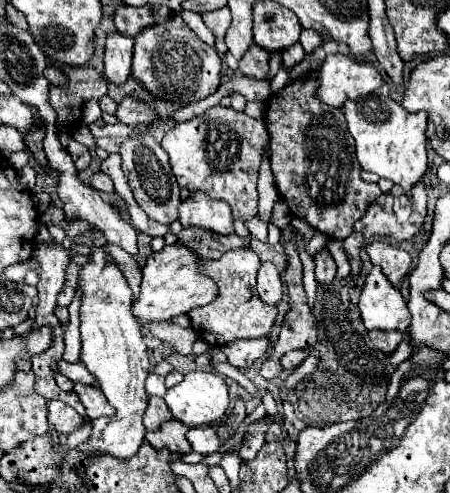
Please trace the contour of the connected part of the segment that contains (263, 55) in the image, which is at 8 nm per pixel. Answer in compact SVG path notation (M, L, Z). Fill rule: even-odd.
M251 45L239 63L239 71L251 79L267 79L269 53L259 45Z

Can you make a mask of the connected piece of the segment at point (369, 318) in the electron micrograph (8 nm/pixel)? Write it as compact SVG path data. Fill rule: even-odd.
M377 265L365 279L365 287L359 299L359 311L369 331L397 329L401 333L407 333L407 327L411 323L411 313L399 289L389 283L389 279L381 273L381 267Z

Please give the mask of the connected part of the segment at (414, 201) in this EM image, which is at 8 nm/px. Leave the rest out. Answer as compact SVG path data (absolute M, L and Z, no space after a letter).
M423 180L413 186L409 197L405 197L405 193L399 187L393 187L389 193L383 193L377 201L373 201L369 205L365 217L361 217L361 221L357 221L357 225L353 227L353 233L347 239L343 239L343 251L349 257L351 275L359 275L359 271L361 271L359 251L373 235L393 237L395 241L407 241L419 233L419 229L425 221L425 215L427 215L427 193Z

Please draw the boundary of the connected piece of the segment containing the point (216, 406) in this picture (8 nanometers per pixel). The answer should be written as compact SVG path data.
M191 371L183 377L183 381L165 393L165 403L173 415L175 421L189 425L189 427L201 427L211 425L219 421L227 409L229 409L229 391L221 375L209 373L209 371Z

